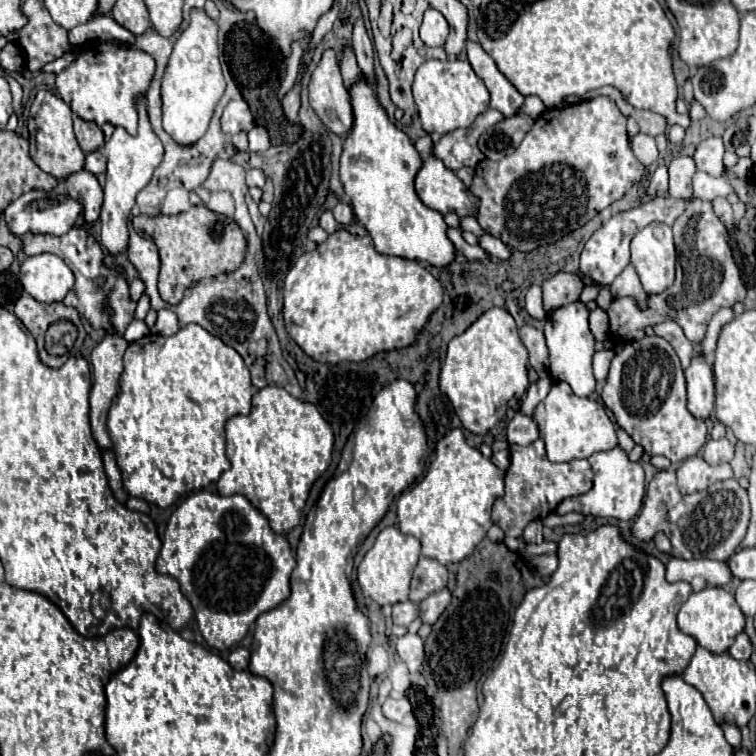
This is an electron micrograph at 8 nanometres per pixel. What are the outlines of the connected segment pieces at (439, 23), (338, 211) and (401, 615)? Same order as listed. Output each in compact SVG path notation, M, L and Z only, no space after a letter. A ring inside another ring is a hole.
M427 9L419 33L421 33L421 39L423 39L425 45L429 45L429 47L439 47L439 45L445 43L447 35L449 35L447 19L445 19L439 11Z
M339 201L335 207L333 207L333 215L335 219L341 223L341 225L349 225L353 221L353 209L347 201Z
M403 601L403 603L395 603L393 605L393 623L407 627L411 621L415 621L417 617L417 605L411 601Z

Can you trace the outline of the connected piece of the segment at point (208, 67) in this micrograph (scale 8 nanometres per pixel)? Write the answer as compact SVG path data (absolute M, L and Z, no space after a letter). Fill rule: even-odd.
M191 9L191 21L173 45L173 53L165 67L161 95L163 95L163 129L181 145L195 143L205 135L215 105L225 91L225 79L219 63L217 21L207 17L203 9Z

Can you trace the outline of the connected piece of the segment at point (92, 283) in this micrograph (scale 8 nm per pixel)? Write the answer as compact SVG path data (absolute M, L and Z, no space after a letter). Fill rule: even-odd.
M73 227L65 235L39 235L39 233L25 233L19 237L23 243L23 251L27 255L39 255L39 253L53 253L61 257L67 267L75 275L75 285L63 299L65 305L75 307L81 317L85 317L95 329L113 329L115 333L123 335L127 325L133 319L135 301L129 297L129 285L127 275L121 269L107 269L103 265L103 249L95 241L95 237L85 227Z

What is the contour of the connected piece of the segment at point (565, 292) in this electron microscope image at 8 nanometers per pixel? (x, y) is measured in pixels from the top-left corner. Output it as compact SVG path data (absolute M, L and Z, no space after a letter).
M557 273L555 277L547 279L543 283L543 307L545 307L545 311L549 313L549 311L555 311L557 307L579 301L583 287L585 287L583 281L573 273Z

